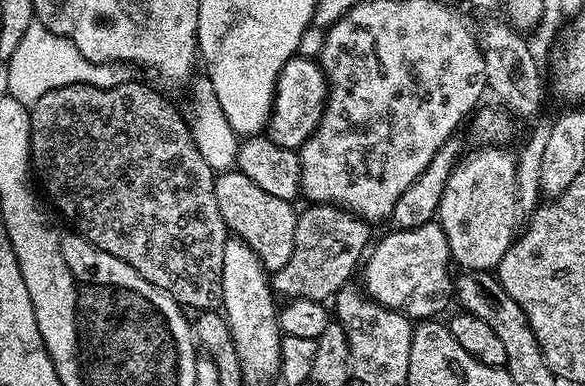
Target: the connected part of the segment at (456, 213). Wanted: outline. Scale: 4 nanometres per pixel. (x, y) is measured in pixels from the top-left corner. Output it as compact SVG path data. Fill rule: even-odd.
M483 144L471 149L451 170L445 192L441 192L437 221L449 240L452 259L458 265L460 262L464 271L491 272L517 237L517 158L499 144Z

